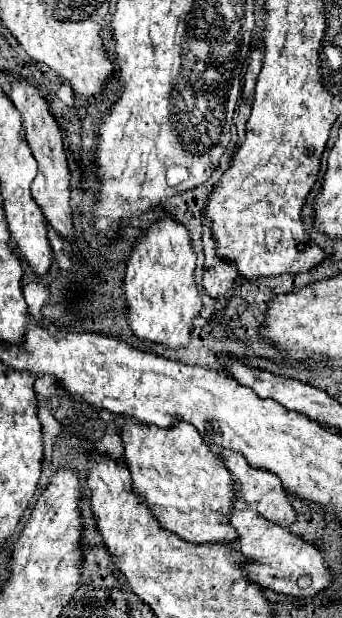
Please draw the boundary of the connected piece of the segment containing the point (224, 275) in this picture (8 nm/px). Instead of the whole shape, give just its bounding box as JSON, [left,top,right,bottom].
[203,216,237,298]

